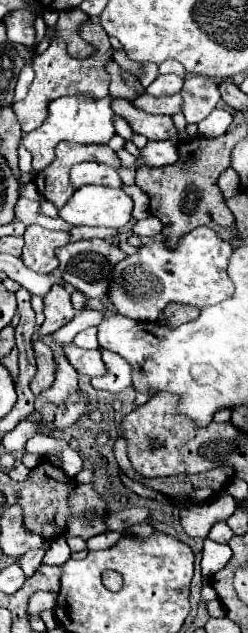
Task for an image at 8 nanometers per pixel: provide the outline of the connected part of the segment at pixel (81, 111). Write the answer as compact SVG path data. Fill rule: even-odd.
M61 97L61 99L53 101L45 123L41 127L37 127L35 131L27 133L21 141L25 145L25 149L33 155L33 169L35 169L34 174L21 173L23 185L32 182L34 175L53 161L57 143L61 143L61 141L71 141L71 143L79 143L79 145L107 143L115 133L113 115L115 113L111 111L111 97L105 97L101 101L93 101L93 99L85 99L85 97Z

